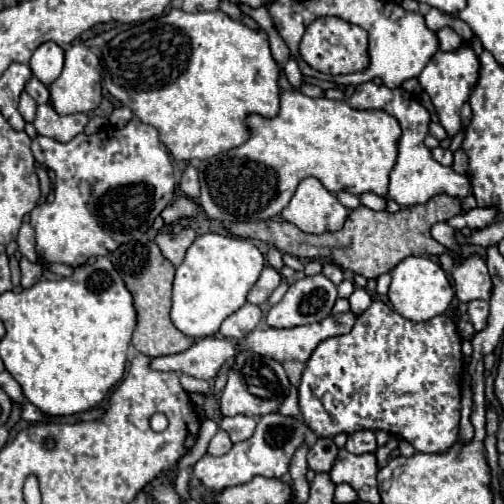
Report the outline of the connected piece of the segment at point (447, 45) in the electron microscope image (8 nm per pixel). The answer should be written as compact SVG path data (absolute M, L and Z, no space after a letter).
M443 27L441 31L437 31L437 37L441 43L441 51L455 51L463 43L463 39L451 27Z

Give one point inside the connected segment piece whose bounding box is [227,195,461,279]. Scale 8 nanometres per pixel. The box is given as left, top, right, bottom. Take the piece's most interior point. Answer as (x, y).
(371, 243)

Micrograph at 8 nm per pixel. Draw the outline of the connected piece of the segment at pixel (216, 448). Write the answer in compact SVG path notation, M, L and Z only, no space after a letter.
M219 429L217 435L215 435L215 437L211 439L211 443L209 443L209 453L211 453L211 455L225 455L231 447L233 447L233 443L231 443L229 435L227 435L223 429Z

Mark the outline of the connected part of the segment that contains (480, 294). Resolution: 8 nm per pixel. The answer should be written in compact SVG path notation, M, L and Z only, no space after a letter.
M469 257L461 265L455 267L453 283L455 283L455 293L457 299L463 301L473 301L473 299L489 299L491 297L491 275L487 271L487 265L481 257Z

